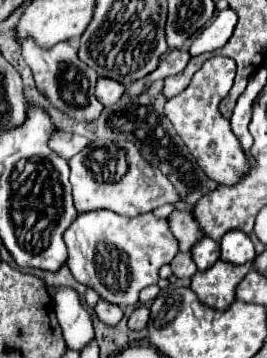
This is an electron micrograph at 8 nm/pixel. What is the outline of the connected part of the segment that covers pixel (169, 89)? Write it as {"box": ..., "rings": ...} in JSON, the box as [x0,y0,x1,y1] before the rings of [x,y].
{"box":[164,52,212,98],"rings":[[[208,52],[206,54],[200,54],[200,56],[194,56],[194,58],[190,58],[188,66],[180,74],[166,78],[164,80],[164,96],[166,98],[172,98],[172,96],[178,96],[182,90],[186,90],[188,88],[188,82],[196,74],[196,70],[200,70],[200,64],[204,64],[210,56],[212,54],[208,54]]]}

